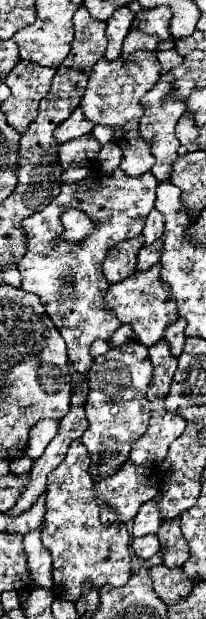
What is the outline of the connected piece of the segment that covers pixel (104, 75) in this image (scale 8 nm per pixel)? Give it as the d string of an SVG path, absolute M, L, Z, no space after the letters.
M137 51L127 63L123 63L121 59L113 63L101 59L93 67L85 93L81 97L81 109L85 113L85 119L93 121L95 125L109 125L113 129L113 143L119 145L123 151L123 159L119 167L131 177L141 177L153 167L155 161L149 149L149 141L145 141L139 133L139 121L145 113L145 105L141 105L141 97L149 89L153 89L157 79L159 79L159 65L155 53Z

